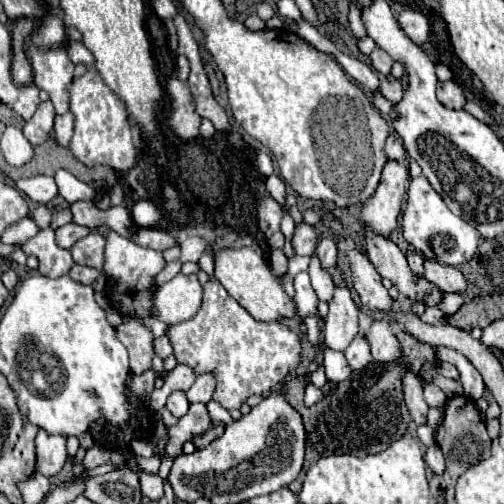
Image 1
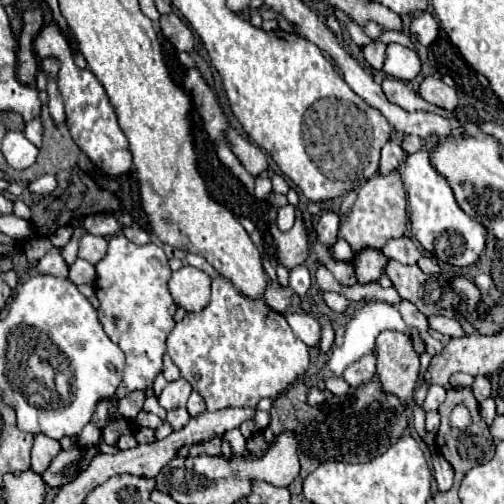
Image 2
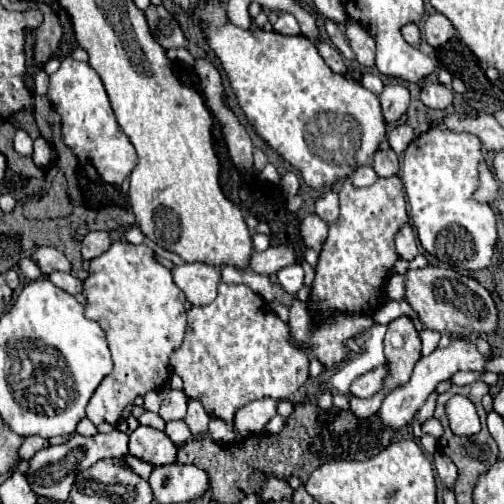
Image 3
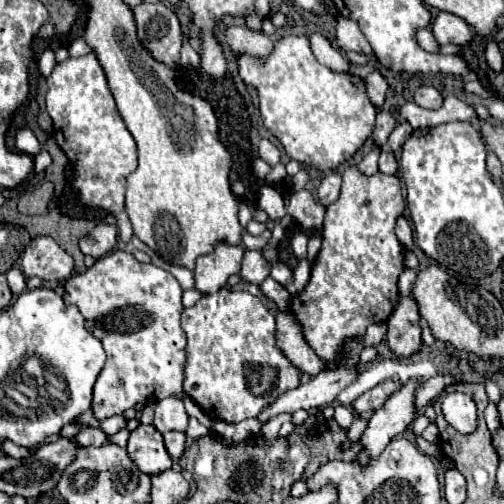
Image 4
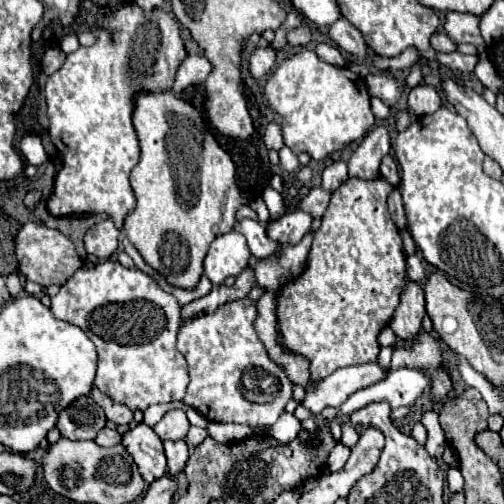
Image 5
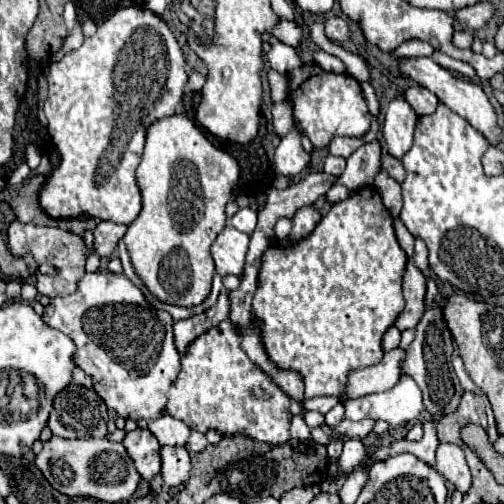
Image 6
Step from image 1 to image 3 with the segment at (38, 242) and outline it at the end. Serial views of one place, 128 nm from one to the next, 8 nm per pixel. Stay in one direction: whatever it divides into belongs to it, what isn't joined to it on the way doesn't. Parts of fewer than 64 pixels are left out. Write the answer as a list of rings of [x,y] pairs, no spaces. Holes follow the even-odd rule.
[[[30,257],[23,258],[19,263],[19,268],[23,276],[26,276],[26,280],[38,280],[38,278],[42,278],[43,274],[40,272],[38,264]]]

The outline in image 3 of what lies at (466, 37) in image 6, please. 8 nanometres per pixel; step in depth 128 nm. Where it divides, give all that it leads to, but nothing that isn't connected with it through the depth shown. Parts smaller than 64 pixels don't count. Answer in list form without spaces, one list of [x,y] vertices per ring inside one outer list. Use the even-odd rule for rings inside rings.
[[[406,24],[406,26],[402,28],[402,36],[404,36],[404,40],[406,40],[408,44],[412,44],[412,46],[418,46],[418,44],[422,42],[422,34],[420,34],[420,30],[418,30],[416,24]]]

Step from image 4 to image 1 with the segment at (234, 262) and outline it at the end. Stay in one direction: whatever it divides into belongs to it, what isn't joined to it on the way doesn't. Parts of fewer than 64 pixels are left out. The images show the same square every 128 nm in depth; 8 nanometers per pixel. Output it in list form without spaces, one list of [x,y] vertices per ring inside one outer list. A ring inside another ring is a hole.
[[[182,272],[176,274],[170,282],[164,282],[156,290],[156,296],[154,296],[154,306],[160,312],[158,320],[164,320],[168,326],[174,326],[178,322],[192,318],[200,310],[200,304],[202,304],[202,284],[198,282],[196,274],[190,274],[190,276],[186,276]]]

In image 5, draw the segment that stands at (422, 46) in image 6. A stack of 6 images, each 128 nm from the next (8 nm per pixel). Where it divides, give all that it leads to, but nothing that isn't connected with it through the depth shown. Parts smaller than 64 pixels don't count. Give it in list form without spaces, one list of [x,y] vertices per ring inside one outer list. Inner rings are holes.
[[[406,48],[400,56],[396,58],[380,58],[380,56],[374,56],[374,66],[376,68],[412,68],[420,58],[420,52],[418,48]]]

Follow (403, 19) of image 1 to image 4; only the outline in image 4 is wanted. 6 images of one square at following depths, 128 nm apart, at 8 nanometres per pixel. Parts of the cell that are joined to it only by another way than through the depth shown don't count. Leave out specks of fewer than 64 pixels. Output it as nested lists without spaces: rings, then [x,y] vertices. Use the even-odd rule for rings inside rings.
[[[440,12],[432,24],[432,32],[440,44],[468,44],[474,38],[474,32],[466,20],[456,14]]]

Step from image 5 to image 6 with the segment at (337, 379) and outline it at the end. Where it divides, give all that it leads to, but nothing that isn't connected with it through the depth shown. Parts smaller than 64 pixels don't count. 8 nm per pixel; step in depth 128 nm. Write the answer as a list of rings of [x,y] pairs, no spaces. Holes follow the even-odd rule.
[[[394,348],[384,354],[380,364],[364,368],[364,370],[354,370],[348,376],[348,386],[346,392],[342,394],[342,402],[374,392],[384,392],[396,384],[402,376],[402,360],[406,356],[404,348]]]

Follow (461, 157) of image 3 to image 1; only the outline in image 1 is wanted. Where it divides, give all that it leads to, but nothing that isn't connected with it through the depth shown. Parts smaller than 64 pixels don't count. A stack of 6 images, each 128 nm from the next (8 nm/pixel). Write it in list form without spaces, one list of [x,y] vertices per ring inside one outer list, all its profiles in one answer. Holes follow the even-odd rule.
[[[422,174],[410,178],[406,210],[402,214],[402,234],[414,250],[422,252],[424,258],[434,258],[436,262],[448,266],[460,266],[468,262],[476,254],[480,240],[480,232],[472,224],[464,222],[460,216],[454,216],[450,208],[444,204],[442,196]]]

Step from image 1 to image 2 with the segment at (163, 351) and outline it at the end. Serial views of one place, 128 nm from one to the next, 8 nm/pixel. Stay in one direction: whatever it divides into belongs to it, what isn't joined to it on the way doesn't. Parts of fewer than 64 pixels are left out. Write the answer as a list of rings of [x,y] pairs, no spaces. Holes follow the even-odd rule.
[[[168,354],[164,356],[164,370],[162,370],[162,374],[164,374],[164,378],[168,380],[168,382],[172,382],[172,380],[178,380],[180,378],[180,370],[176,368],[176,364],[168,358]]]

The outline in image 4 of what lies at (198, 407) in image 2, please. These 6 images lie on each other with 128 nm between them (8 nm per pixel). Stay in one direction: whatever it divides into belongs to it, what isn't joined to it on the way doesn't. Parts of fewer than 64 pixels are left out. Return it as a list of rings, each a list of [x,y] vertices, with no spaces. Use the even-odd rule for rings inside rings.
[[[190,418],[190,424],[188,424],[188,430],[186,430],[186,436],[188,438],[200,438],[200,436],[208,436],[210,430],[206,426],[202,426],[196,418]]]

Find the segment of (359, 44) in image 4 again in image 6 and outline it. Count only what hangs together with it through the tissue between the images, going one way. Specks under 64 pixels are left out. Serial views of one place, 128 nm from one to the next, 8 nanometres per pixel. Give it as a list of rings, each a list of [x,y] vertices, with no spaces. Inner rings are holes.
[[[328,16],[324,20],[324,32],[326,32],[326,38],[332,42],[344,42],[350,36],[346,20],[340,16]]]

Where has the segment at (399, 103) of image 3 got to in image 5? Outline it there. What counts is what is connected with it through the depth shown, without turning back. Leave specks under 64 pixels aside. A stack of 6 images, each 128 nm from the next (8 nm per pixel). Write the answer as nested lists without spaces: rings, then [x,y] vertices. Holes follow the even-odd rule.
[[[378,124],[366,134],[366,138],[352,152],[348,160],[348,174],[362,180],[372,180],[380,176],[380,160],[388,152],[390,152],[390,134],[386,126]]]

